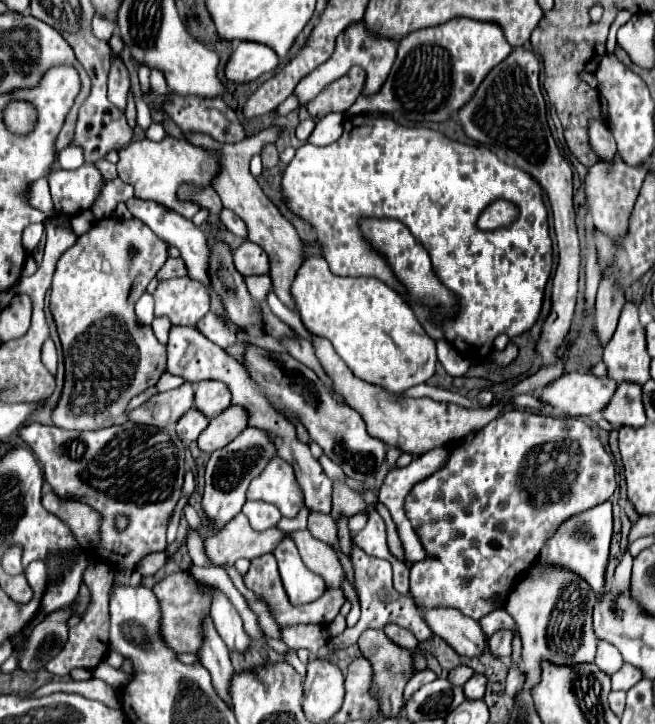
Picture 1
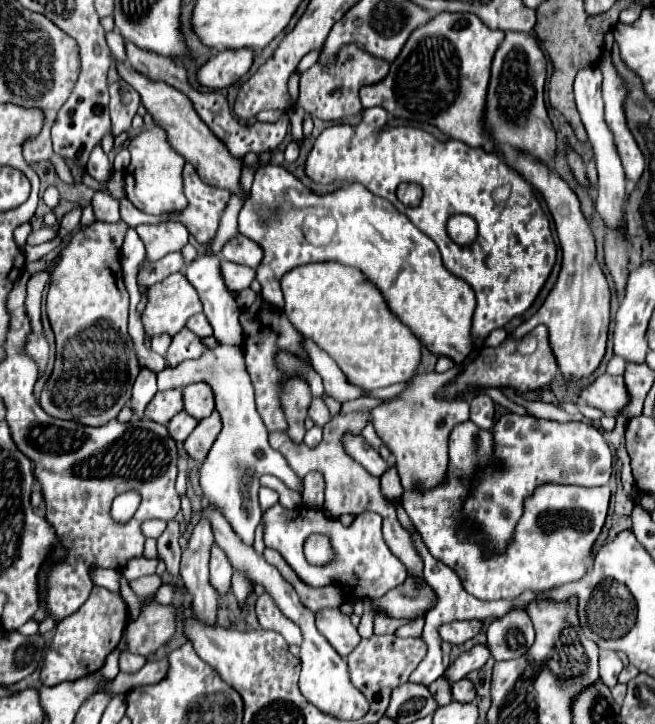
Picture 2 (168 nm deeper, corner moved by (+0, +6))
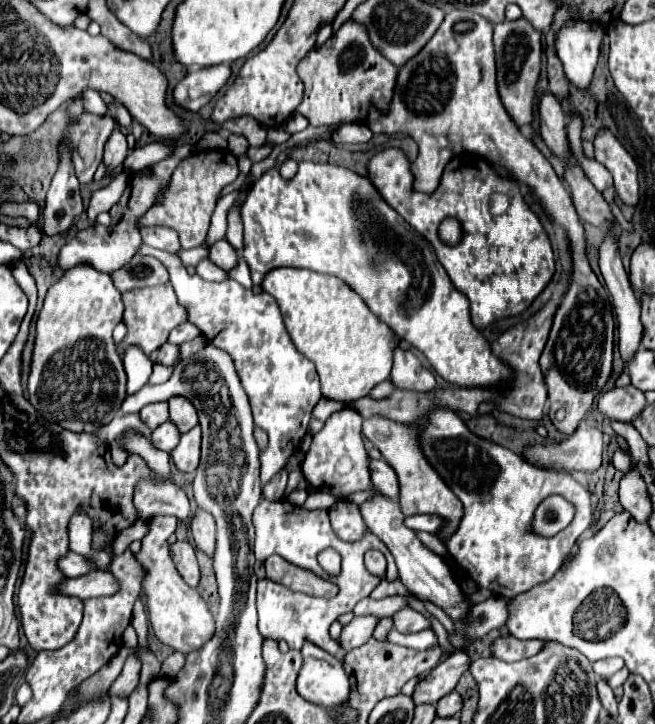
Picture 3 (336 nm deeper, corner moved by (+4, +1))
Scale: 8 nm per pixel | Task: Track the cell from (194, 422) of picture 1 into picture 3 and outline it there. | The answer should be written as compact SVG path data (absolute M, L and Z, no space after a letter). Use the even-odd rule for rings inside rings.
M166 421L152 431L152 441L154 441L156 449L166 451L166 453L170 453L178 445L180 437L182 437L182 433L178 431L178 427L172 421Z

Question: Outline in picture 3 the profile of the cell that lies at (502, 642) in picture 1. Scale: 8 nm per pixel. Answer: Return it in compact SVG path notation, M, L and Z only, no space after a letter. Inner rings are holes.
M454 651L438 663L424 679L418 683L412 699L414 703L438 703L444 695L454 691L460 677L470 669L470 657L464 651Z

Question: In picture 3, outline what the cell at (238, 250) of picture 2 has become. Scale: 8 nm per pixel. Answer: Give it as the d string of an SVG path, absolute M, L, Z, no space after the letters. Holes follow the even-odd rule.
M220 239L220 241L216 241L216 243L210 247L210 261L216 263L218 267L230 271L230 269L234 269L234 267L238 265L240 255L238 255L238 251L228 243L228 239Z

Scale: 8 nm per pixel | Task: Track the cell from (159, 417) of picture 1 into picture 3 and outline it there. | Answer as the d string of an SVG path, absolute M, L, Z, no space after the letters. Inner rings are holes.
M150 403L150 405L140 409L140 417L150 429L156 429L158 425L168 421L168 417L170 417L168 415L168 405L166 403Z

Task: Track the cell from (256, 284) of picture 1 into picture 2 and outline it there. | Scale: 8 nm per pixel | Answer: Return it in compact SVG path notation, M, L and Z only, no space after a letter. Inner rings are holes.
M222 260L222 278L224 278L228 290L240 292L250 286L250 282L256 278L256 272L254 272L254 268L246 268L246 266Z

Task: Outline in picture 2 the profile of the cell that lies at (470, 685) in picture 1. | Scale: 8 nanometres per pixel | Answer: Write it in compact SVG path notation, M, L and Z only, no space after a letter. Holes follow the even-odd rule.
M462 678L458 682L452 684L452 700L458 700L458 702L472 702L476 698L476 692L474 692L474 686L468 678Z

